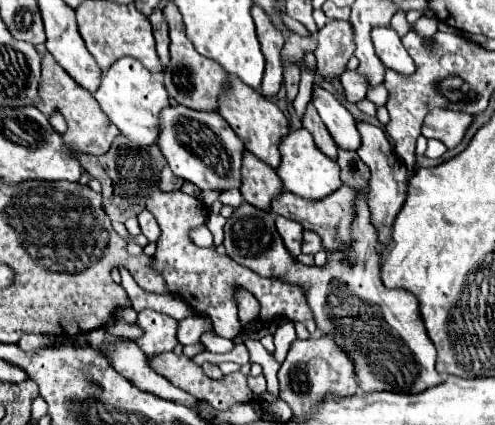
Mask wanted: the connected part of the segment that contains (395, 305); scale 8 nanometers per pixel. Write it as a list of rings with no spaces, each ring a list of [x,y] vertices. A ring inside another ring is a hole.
[[[245,201],[223,229],[223,245],[233,261],[251,267],[261,277],[279,277],[305,289],[319,331],[333,335],[339,347],[351,355],[363,391],[417,393],[441,383],[441,375],[435,371],[437,351],[423,329],[419,303],[411,293],[387,289],[381,283],[377,233],[369,217],[359,217],[359,209],[353,223],[355,243],[333,253],[325,267],[309,267],[293,259],[275,229],[275,217]]]

